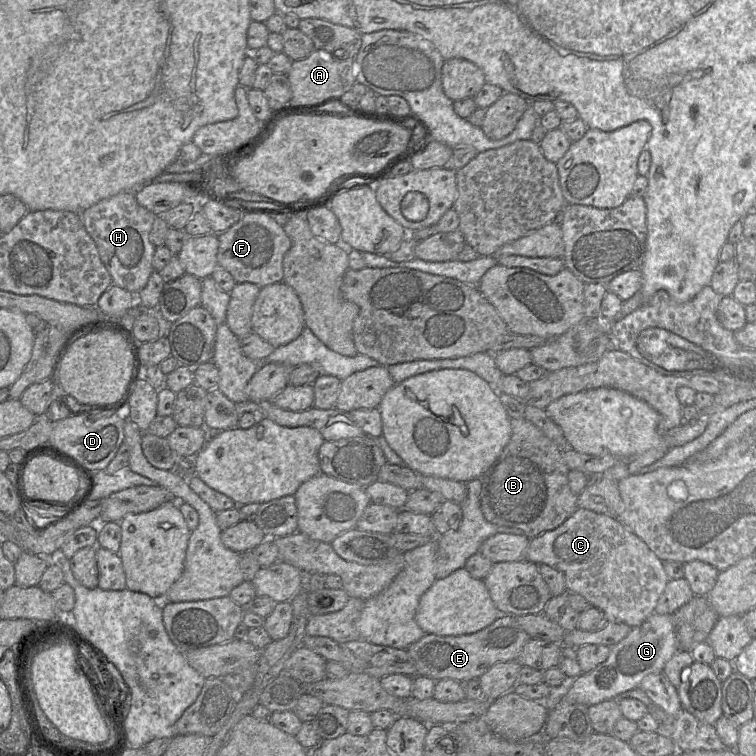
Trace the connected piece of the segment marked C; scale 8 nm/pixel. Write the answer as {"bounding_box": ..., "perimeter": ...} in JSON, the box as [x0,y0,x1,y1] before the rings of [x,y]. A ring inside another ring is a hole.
{"bounding_box":[525,507,669,628],"perimeter":[[[579,507],[557,528],[531,538],[525,559],[561,571],[568,592],[582,595],[593,607],[604,613],[608,622],[624,623],[631,628],[641,625],[654,613],[658,599],[669,581],[664,562],[618,519]]]}

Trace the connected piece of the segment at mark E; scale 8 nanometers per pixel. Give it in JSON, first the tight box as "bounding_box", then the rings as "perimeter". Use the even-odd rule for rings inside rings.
{"bounding_box":[407,615,531,683],"perimeter":[[[500,615],[492,624],[472,634],[460,636],[425,634],[412,643],[407,652],[415,662],[417,676],[426,676],[436,681],[454,679],[465,683],[471,679],[479,679],[497,663],[516,661],[529,639],[531,639],[529,635],[518,626],[516,616]]]}

